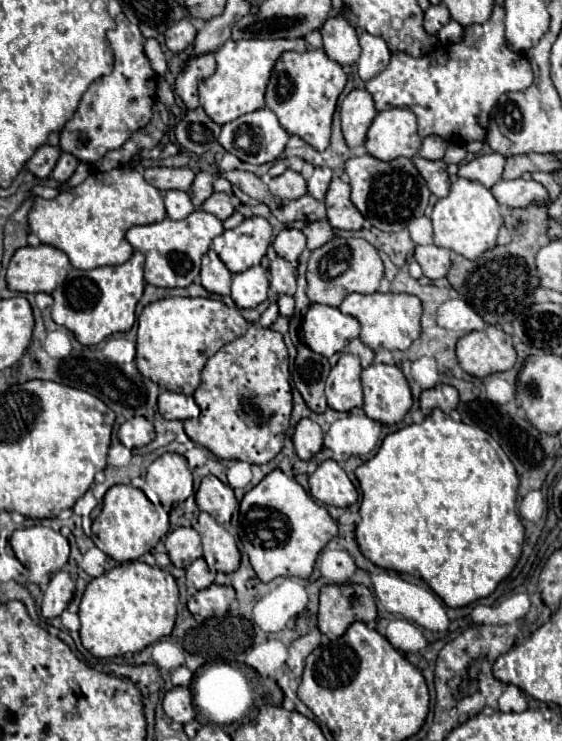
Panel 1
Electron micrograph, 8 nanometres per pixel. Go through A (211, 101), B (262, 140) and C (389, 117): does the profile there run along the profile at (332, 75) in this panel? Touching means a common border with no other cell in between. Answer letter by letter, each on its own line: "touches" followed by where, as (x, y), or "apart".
A: touches (272, 69)
B: touches (278, 120)
C: apart

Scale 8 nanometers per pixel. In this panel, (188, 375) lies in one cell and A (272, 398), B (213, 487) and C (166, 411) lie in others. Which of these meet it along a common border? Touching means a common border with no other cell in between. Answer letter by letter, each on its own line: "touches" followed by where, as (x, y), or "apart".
A: touches (214, 354)
B: apart
C: touches (176, 392)

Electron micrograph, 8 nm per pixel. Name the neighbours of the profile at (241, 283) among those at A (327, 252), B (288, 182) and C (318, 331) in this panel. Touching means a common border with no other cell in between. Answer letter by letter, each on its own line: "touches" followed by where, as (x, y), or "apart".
A: apart
B: apart
C: apart

